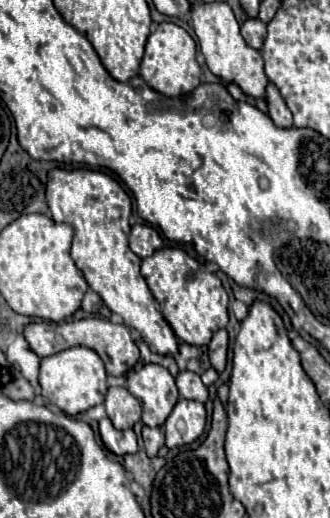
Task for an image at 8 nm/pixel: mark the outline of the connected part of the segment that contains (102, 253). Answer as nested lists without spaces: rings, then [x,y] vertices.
[[[53,168],[47,176],[47,204],[55,222],[65,222],[75,228],[71,258],[83,272],[91,290],[95,290],[103,304],[119,314],[127,328],[135,328],[155,354],[179,354],[177,336],[157,310],[157,302],[139,272],[141,258],[129,250],[129,216],[131,198],[107,174],[97,170],[61,170]]]

